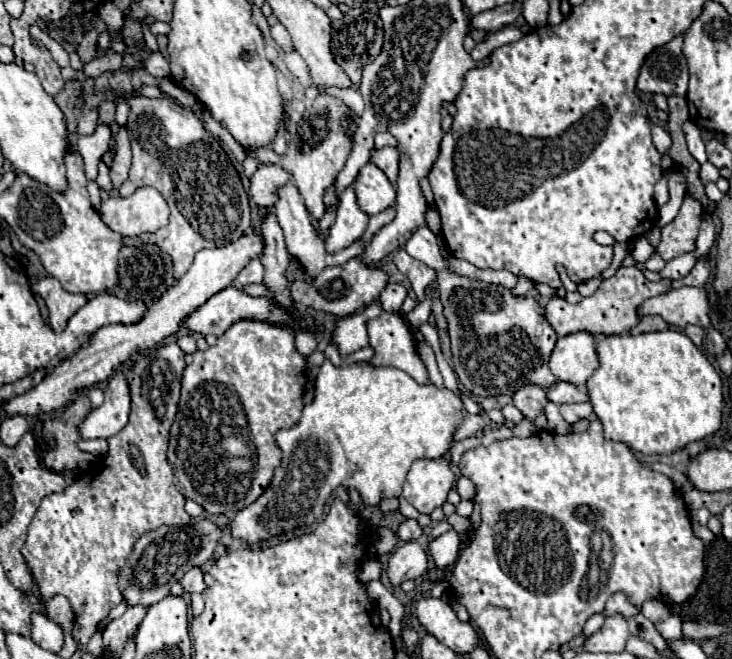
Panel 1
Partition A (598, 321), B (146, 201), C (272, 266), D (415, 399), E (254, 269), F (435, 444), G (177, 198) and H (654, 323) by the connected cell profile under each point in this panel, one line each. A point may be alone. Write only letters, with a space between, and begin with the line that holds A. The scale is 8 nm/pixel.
A
B
C
D F
E
G
H

